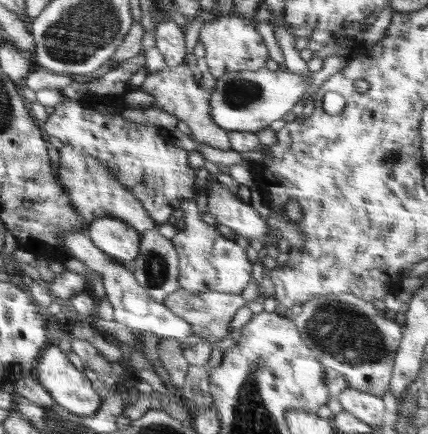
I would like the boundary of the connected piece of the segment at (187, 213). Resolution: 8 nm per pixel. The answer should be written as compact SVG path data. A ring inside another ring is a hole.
M184 199L179 209L184 212L186 227L171 240L179 259L179 288L192 294L212 290L228 294L241 293L249 284L252 271L246 251L236 241L226 239L218 229L204 223L194 200Z

